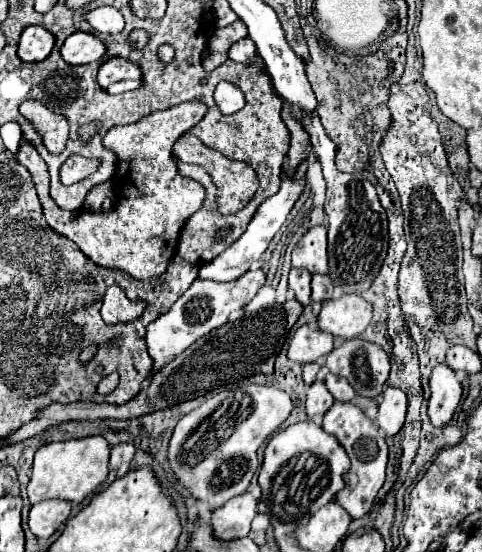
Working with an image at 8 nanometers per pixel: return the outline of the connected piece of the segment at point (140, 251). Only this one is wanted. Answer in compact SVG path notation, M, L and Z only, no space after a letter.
M194 101L166 111L156 111L134 125L108 129L102 137L102 145L116 153L116 178L124 181L117 181L121 188L112 211L100 215L92 213L78 217L80 211L66 211L56 205L49 193L47 164L24 138L16 160L30 172L46 221L56 233L72 239L96 265L126 271L136 279L154 279L160 277L172 261L172 255L176 253L174 243L178 243L184 221L196 213L204 201L204 187L192 179L180 177L172 163L172 143L176 143L176 135L194 127L204 113L206 105Z

